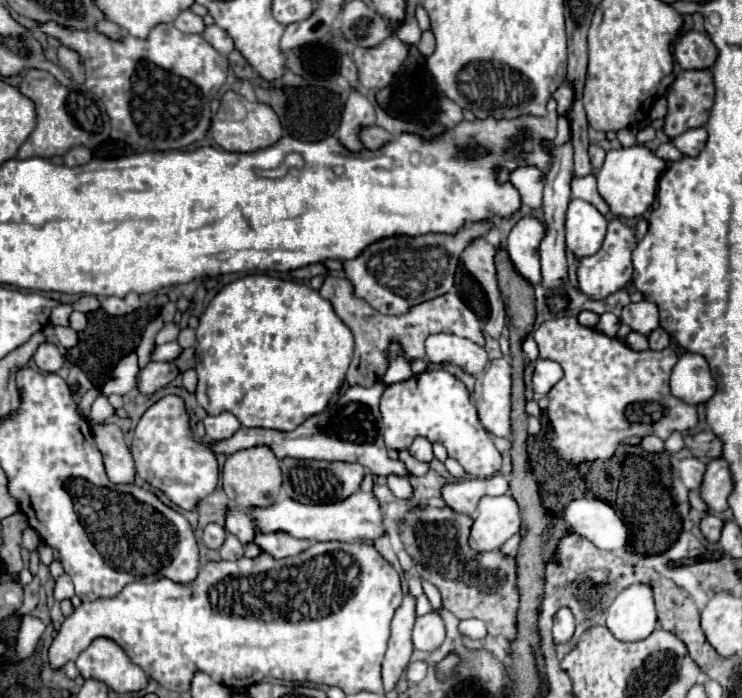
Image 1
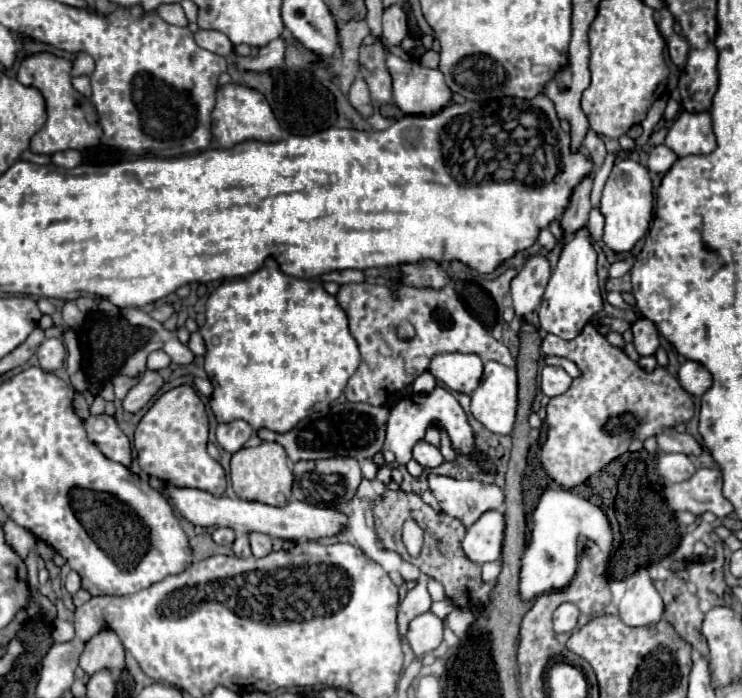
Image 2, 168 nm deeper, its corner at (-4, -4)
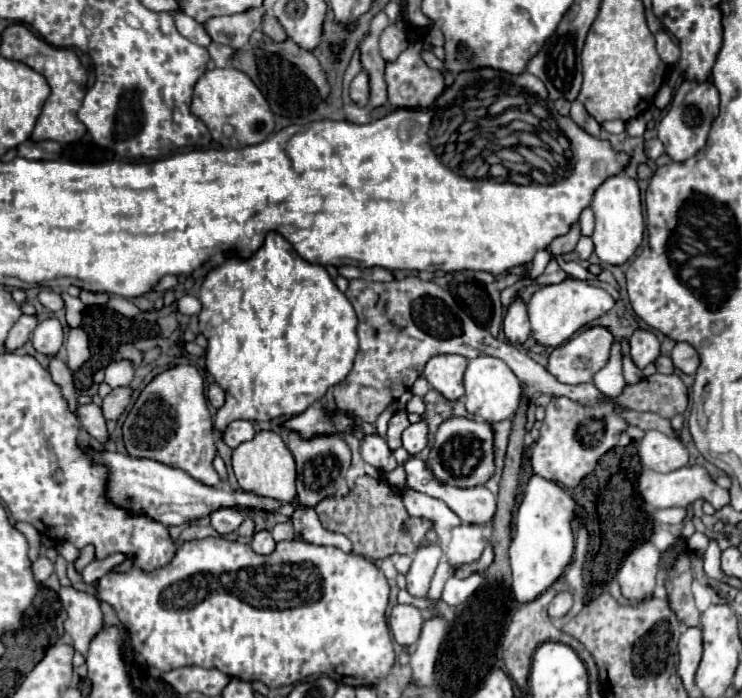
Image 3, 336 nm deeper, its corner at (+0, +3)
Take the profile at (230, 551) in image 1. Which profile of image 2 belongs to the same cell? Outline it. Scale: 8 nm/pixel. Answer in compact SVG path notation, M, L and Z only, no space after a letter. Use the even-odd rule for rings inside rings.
M238 536L238 538L234 540L232 550L234 550L234 554L236 554L236 556L250 556L252 552L250 552L250 542L248 542L248 536Z

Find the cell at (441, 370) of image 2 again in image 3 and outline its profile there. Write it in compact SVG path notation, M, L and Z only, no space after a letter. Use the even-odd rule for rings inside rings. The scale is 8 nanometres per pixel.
M436 355L424 367L424 377L428 383L440 391L446 399L454 401L464 395L464 371L468 359L462 355Z

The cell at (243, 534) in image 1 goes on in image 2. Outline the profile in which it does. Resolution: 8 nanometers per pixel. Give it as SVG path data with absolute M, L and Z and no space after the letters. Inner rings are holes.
M252 532L248 534L250 538L250 546L252 546L252 554L256 558L262 558L262 556L268 556L272 552L272 538L270 536L264 536L264 534L258 534L258 532Z

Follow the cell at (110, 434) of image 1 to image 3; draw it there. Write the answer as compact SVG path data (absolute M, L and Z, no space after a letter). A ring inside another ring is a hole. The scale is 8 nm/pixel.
M88 403L88 405L80 405L78 411L76 411L82 427L94 437L98 439L100 443L106 443L110 439L110 433L106 429L106 417L102 413L102 409L94 403Z

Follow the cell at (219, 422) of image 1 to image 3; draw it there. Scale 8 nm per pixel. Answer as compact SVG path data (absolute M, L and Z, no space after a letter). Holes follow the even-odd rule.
M238 419L238 421L232 421L232 423L226 427L226 431L224 431L224 435L222 435L222 441L224 441L230 449L234 449L234 447L238 447L240 443L250 441L252 437L254 437L254 427L252 427L252 423L250 423L250 421L244 421L244 419Z

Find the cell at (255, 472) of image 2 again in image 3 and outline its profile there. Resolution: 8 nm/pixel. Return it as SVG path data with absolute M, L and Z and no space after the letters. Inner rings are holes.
M260 431L252 441L238 445L232 453L232 469L238 479L238 485L244 491L272 497L278 501L292 501L296 495L296 465L294 457L284 445L282 437L274 431Z

